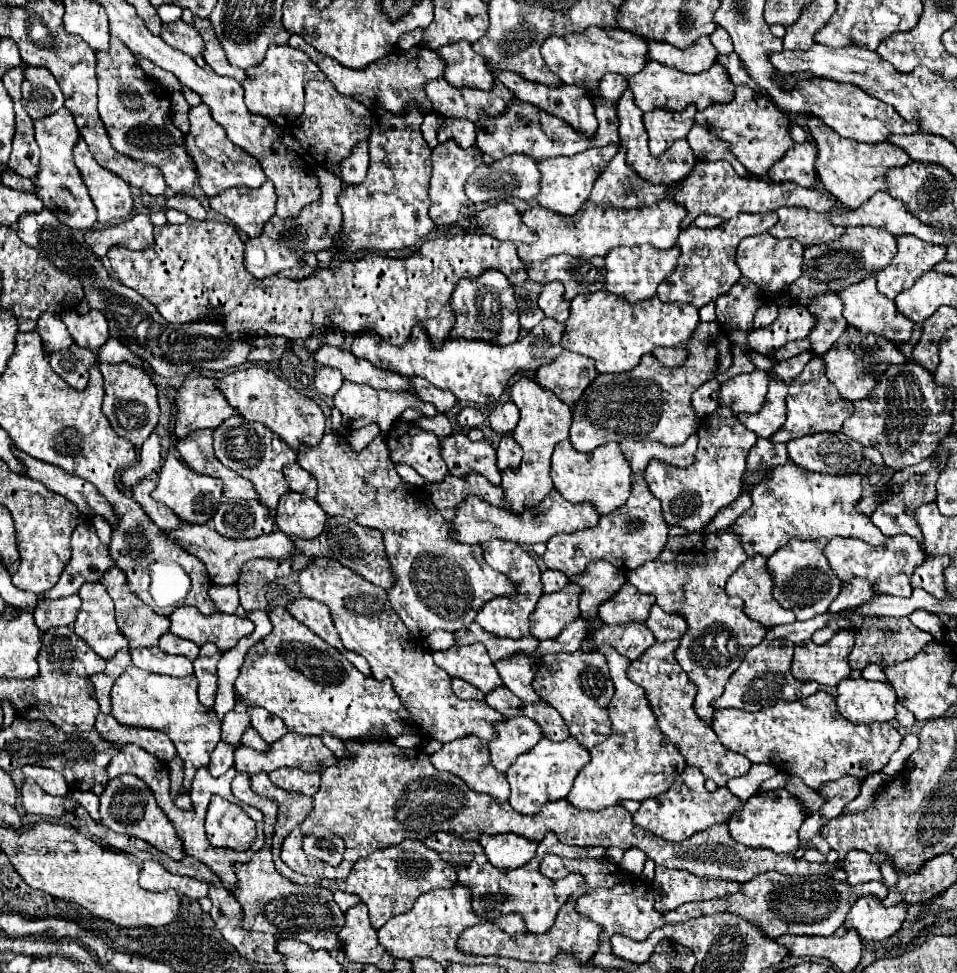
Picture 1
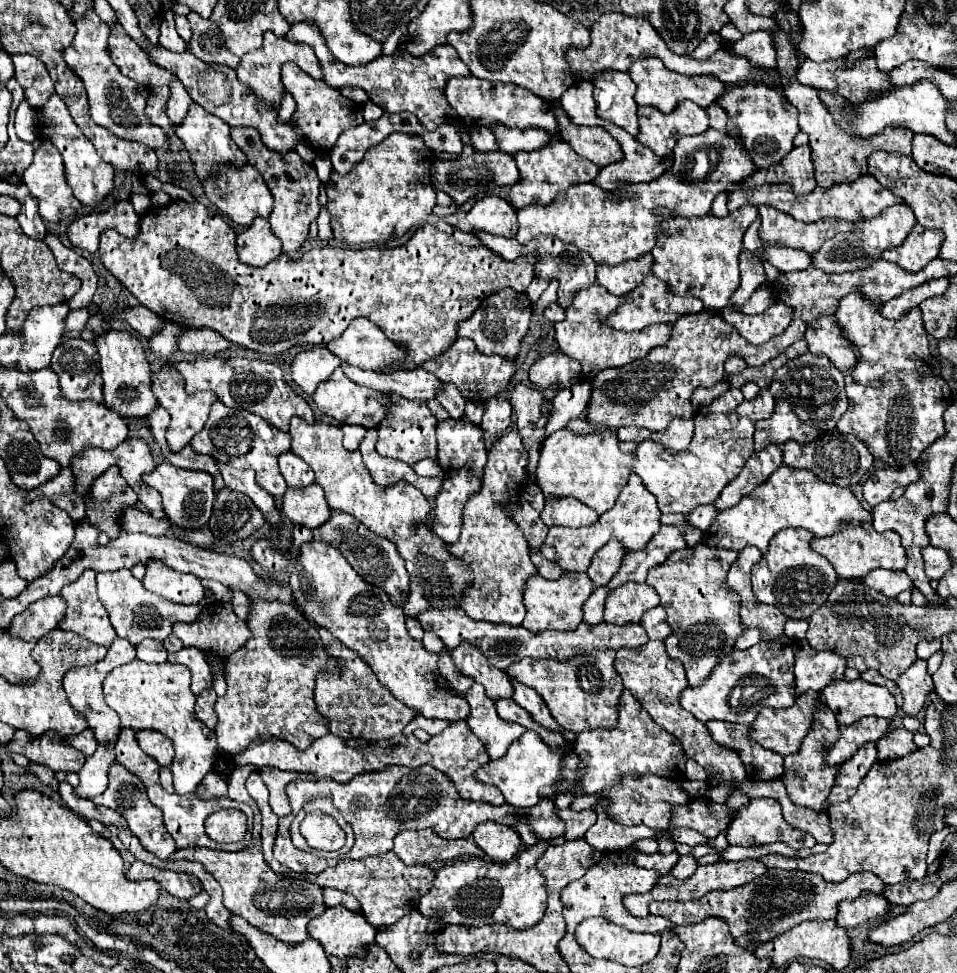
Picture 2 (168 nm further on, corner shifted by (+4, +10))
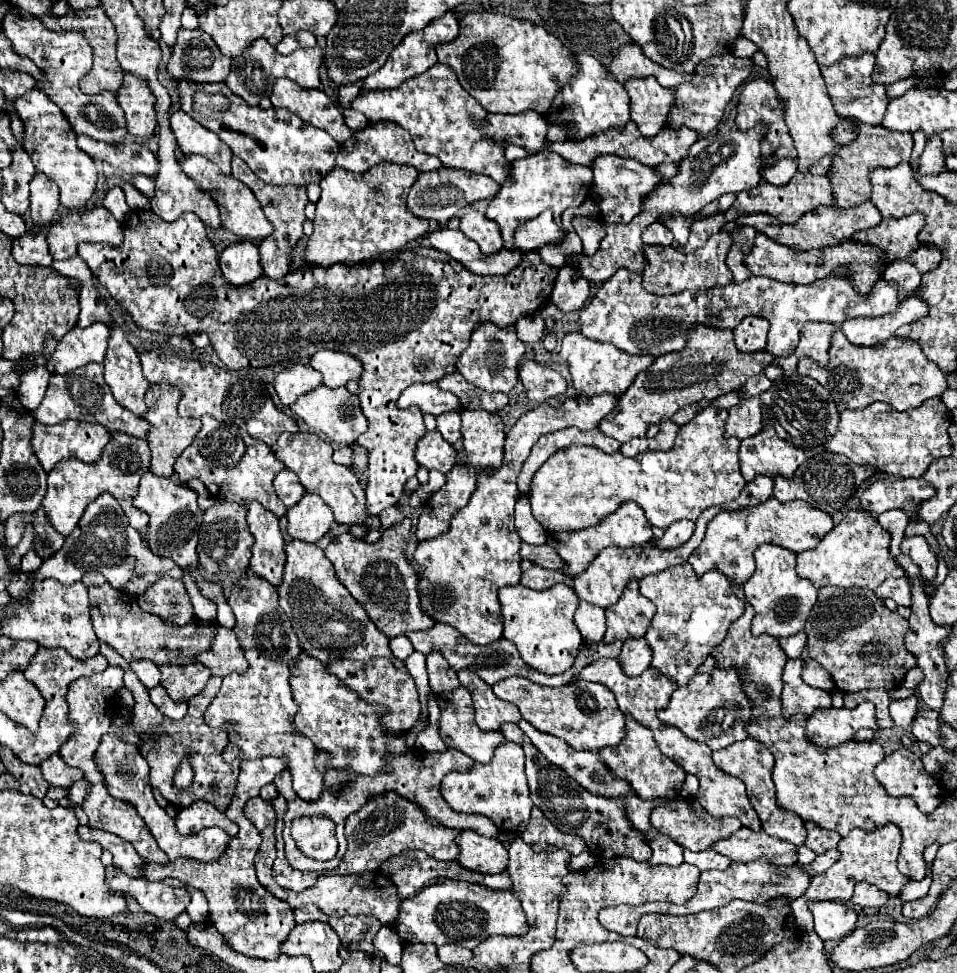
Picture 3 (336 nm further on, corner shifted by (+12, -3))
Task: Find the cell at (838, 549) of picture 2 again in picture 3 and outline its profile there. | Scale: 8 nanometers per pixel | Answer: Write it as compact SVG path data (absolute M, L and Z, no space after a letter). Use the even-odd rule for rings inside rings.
M850 510L842 522L838 522L816 548L798 554L796 572L802 578L812 580L816 588L840 586L840 588L866 588L874 590L886 578L900 578L904 570L890 556L890 534L876 522L874 516L862 510Z

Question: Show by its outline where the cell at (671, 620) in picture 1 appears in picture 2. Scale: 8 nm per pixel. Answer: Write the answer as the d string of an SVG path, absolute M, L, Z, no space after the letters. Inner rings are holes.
M656 607L656 609L650 609L648 613L644 613L642 627L646 629L648 639L664 641L672 633L672 629L666 623L666 611L662 607Z

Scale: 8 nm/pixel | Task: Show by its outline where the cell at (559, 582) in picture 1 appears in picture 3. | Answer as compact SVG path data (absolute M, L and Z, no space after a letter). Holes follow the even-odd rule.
M532 566L530 570L526 570L522 574L522 580L520 584L532 588L532 590L546 590L558 582L566 582L570 584L570 587L573 589L574 584L573 580L569 578L564 578L558 570L546 570L546 568L540 568L540 566Z

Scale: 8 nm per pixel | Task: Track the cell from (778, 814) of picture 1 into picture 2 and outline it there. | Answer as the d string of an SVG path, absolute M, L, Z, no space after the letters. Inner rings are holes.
M764 797L752 799L750 805L746 805L744 809L738 811L738 815L734 817L732 825L726 831L726 839L728 839L728 845L742 845L742 847L766 845L766 843L776 843L776 841L782 841L782 843L790 845L792 849L810 849L816 845L814 837L810 837L808 833L804 833L784 821L780 803L776 799L764 799Z

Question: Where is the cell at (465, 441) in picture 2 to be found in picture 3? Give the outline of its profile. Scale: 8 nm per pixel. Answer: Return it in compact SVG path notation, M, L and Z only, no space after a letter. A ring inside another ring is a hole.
M434 430L434 432L426 432L420 438L416 446L416 460L426 470L438 470L442 474L448 474L458 460L458 452L454 450L452 444L444 442L438 430Z

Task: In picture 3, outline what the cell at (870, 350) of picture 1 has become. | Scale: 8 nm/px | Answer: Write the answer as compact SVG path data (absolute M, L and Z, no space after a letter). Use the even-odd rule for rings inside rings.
M824 322L806 324L800 332L800 342L798 342L796 350L788 356L774 358L774 364L780 364L784 368L784 372L788 372L788 370L794 370L796 362L806 356L806 358L812 358L814 362L818 362L818 366L826 366L832 332L834 332L832 324L824 324Z

